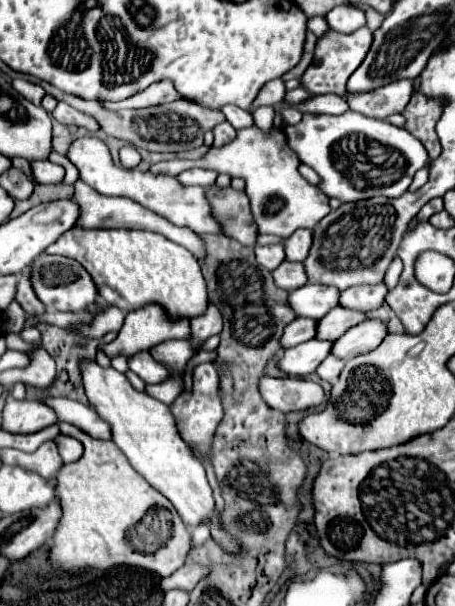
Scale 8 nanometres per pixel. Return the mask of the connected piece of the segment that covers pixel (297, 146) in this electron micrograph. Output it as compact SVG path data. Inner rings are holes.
M353 111L343 115L303 115L301 123L285 127L283 131L299 161L315 169L321 177L317 187L327 197L335 197L341 203L375 195L399 197L407 191L415 173L429 165L425 147L411 133L389 121L369 119Z

